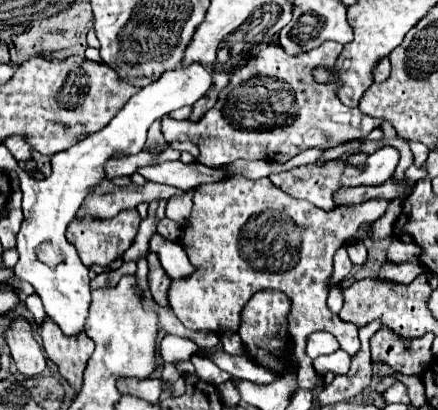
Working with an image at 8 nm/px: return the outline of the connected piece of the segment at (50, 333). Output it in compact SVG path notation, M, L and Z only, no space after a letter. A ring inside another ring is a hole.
M50 317L42 321L40 329L46 357L58 365L60 375L68 379L70 385L78 391L78 387L82 385L82 373L86 369L86 363L94 353L94 341L86 333L64 335Z

